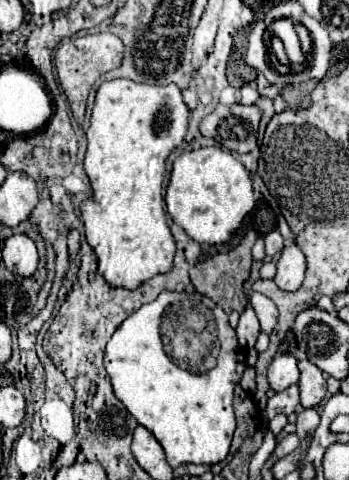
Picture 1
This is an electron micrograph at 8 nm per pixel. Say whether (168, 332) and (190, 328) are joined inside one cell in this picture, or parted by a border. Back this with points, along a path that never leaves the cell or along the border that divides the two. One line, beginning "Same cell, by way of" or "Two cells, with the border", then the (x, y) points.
Same cell, by way of (178, 325)

